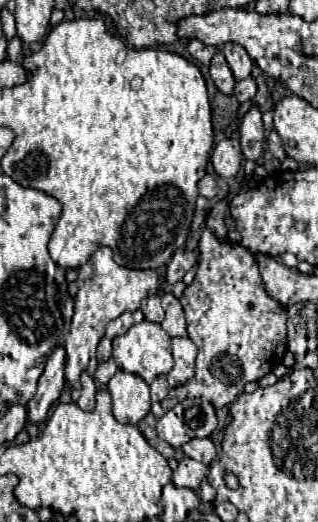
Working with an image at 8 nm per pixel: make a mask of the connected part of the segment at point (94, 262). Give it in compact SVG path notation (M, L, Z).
M99 247L79 271L81 275L77 277L79 291L75 295L75 315L71 323L71 333L65 339L65 351L67 351L65 381L73 389L81 389L79 375L87 369L91 353L95 353L97 343L105 335L105 325L125 311L131 311L131 313L137 311L141 299L157 293L155 271L133 271L133 269L119 267L111 257L109 247Z

